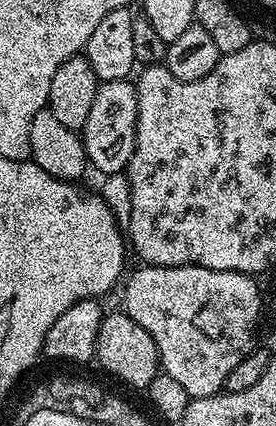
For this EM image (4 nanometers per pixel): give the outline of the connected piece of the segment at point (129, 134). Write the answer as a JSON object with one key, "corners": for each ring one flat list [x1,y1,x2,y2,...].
{"corners":[[116,79,106,83,98,82,95,102,91,105,87,121,79,132,85,146,88,166,102,171,102,176,124,172,135,149,137,132,137,88,129,79]]}

